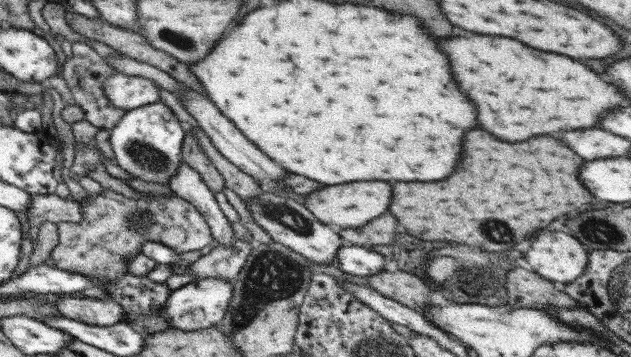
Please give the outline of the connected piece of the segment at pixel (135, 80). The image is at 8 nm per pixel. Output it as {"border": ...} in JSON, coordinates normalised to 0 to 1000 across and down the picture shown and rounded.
{"border":[[[184,204],[165,227],[165,263],[181,300],[192,300],[200,314],[254,283],[247,230],[193,204]]]}

